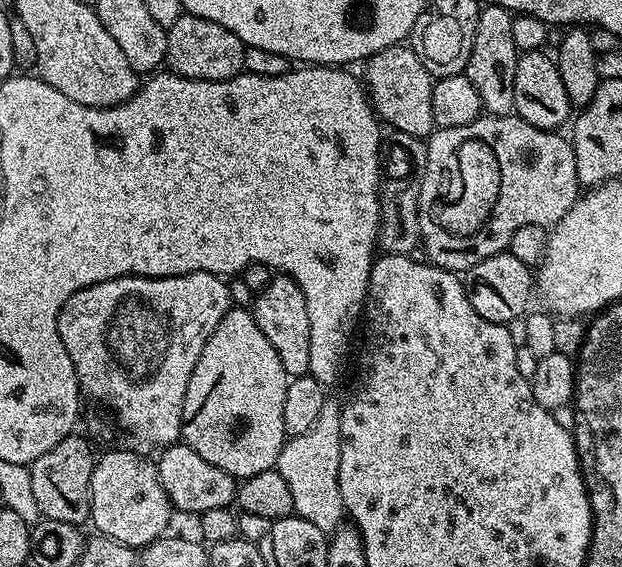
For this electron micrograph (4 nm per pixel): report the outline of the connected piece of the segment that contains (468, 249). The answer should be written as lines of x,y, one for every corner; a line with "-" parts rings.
480,116
473,119
469,124
449,128
438,127
431,132
430,138
426,139
427,162
423,165
421,177
419,178
419,236
421,239
421,250
432,266
440,266
442,270
452,272
465,272
473,264
485,260
494,254
504,253
510,247
513,232
517,228
525,228
525,224
537,224
538,226
554,227
569,208
573,208
575,199
580,197
581,187
577,180
577,164
575,163
575,150
562,133
554,130
542,130
525,119
518,116

